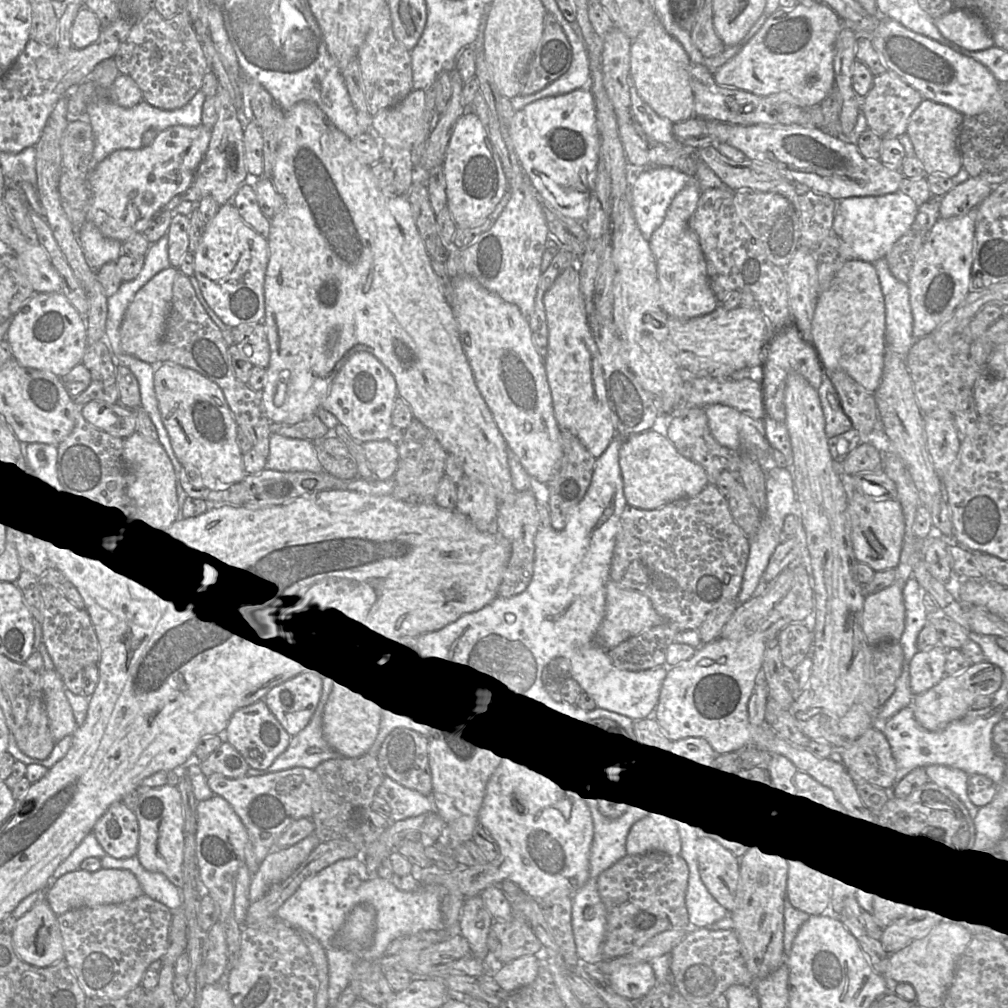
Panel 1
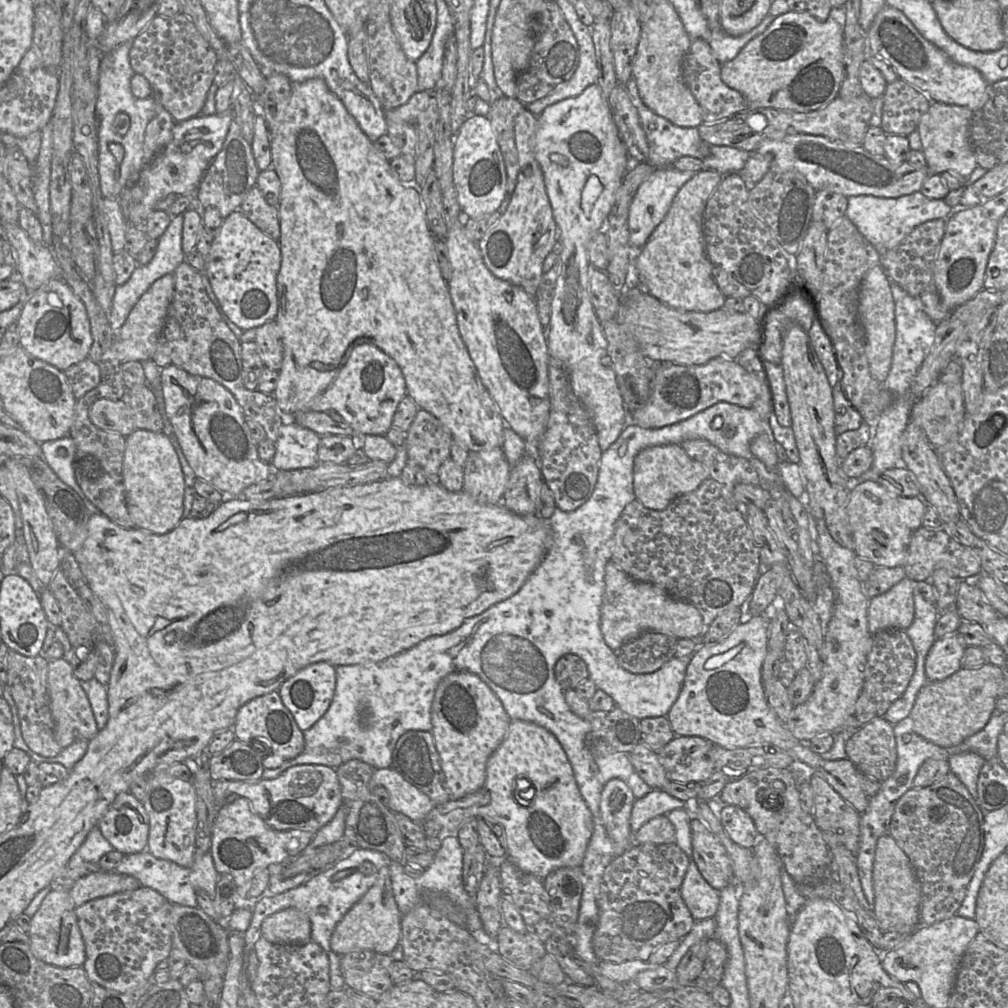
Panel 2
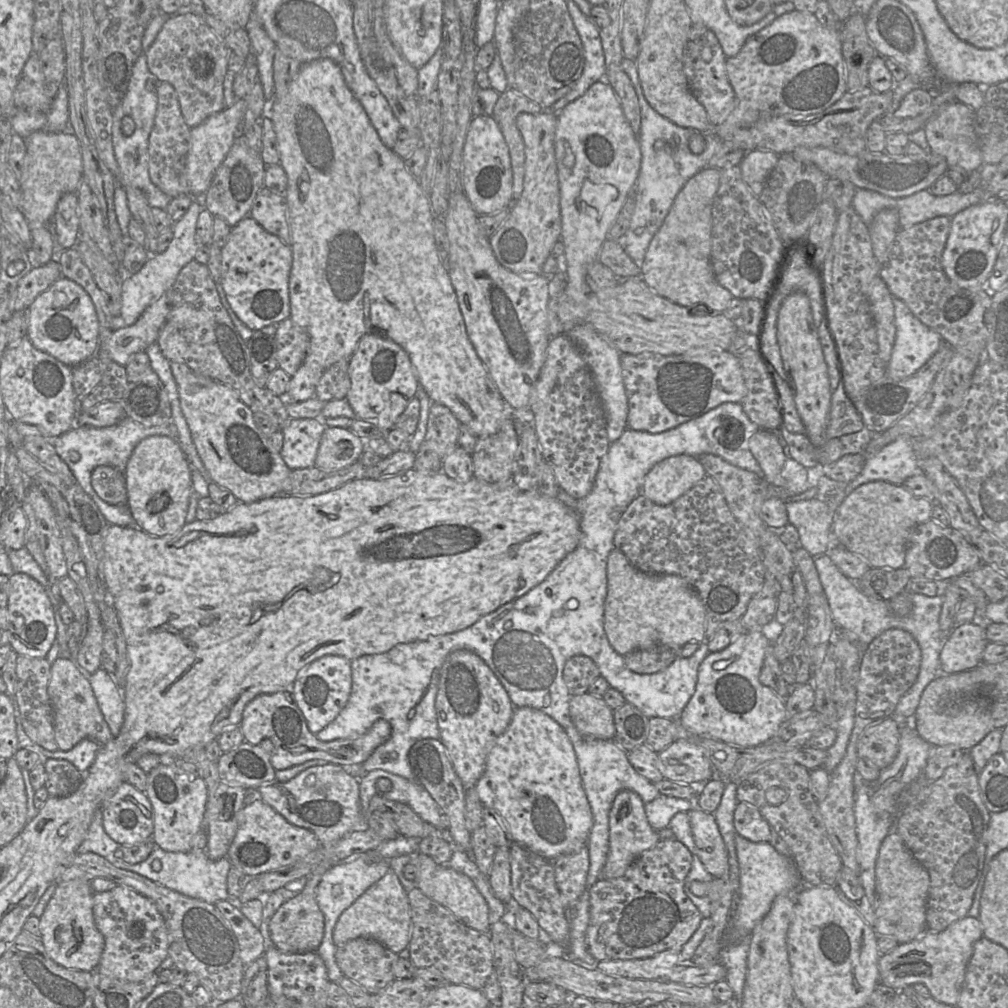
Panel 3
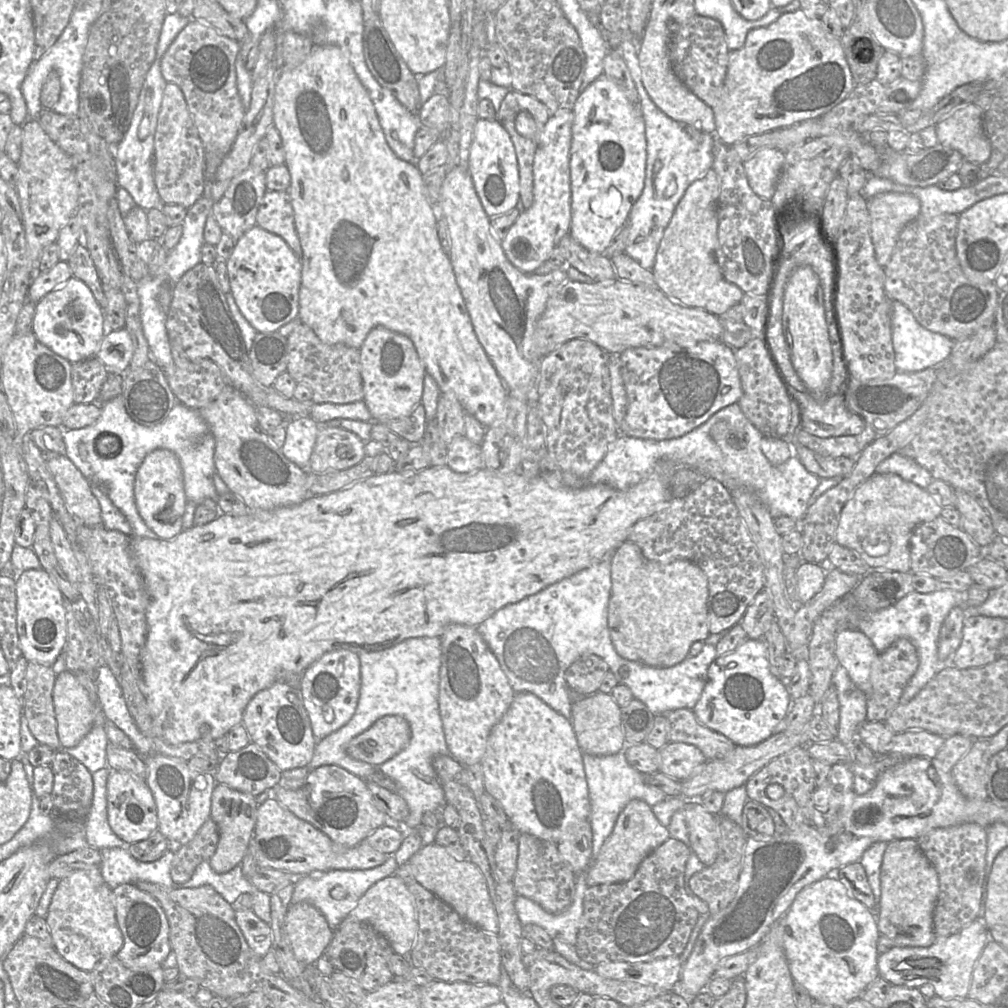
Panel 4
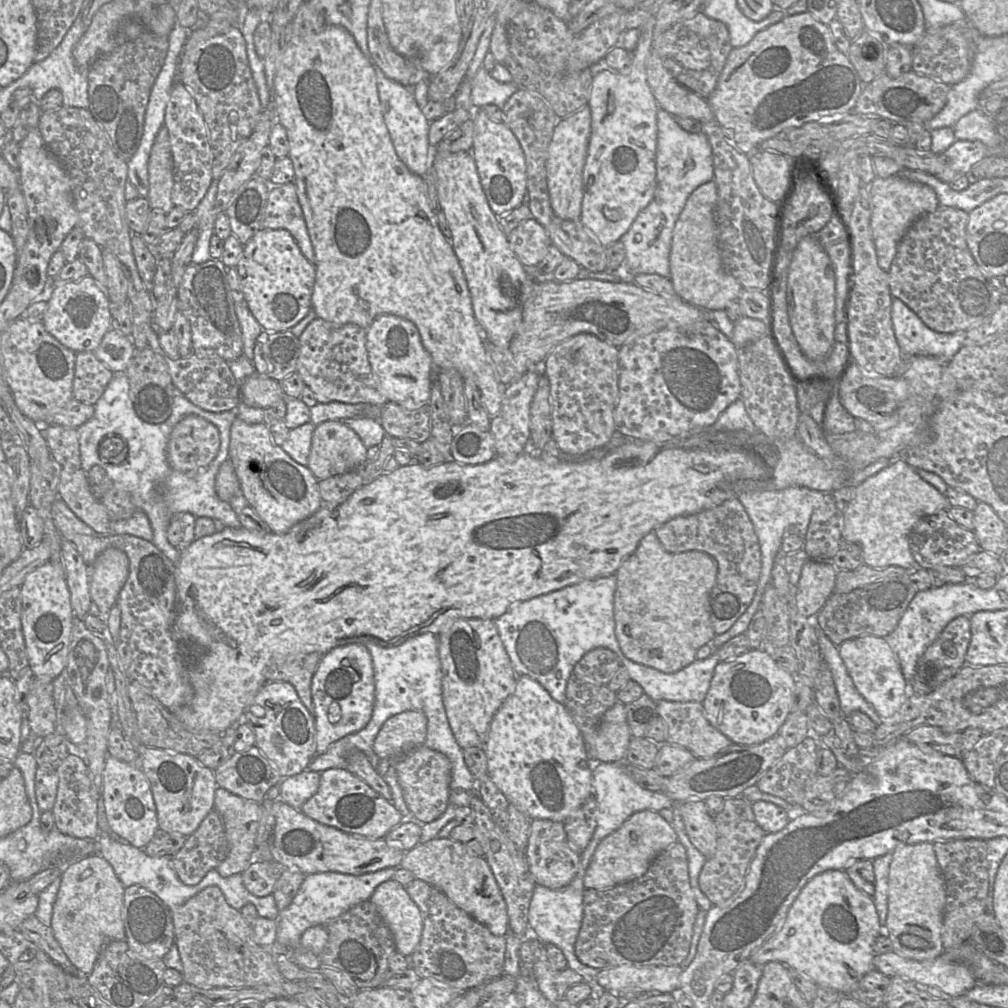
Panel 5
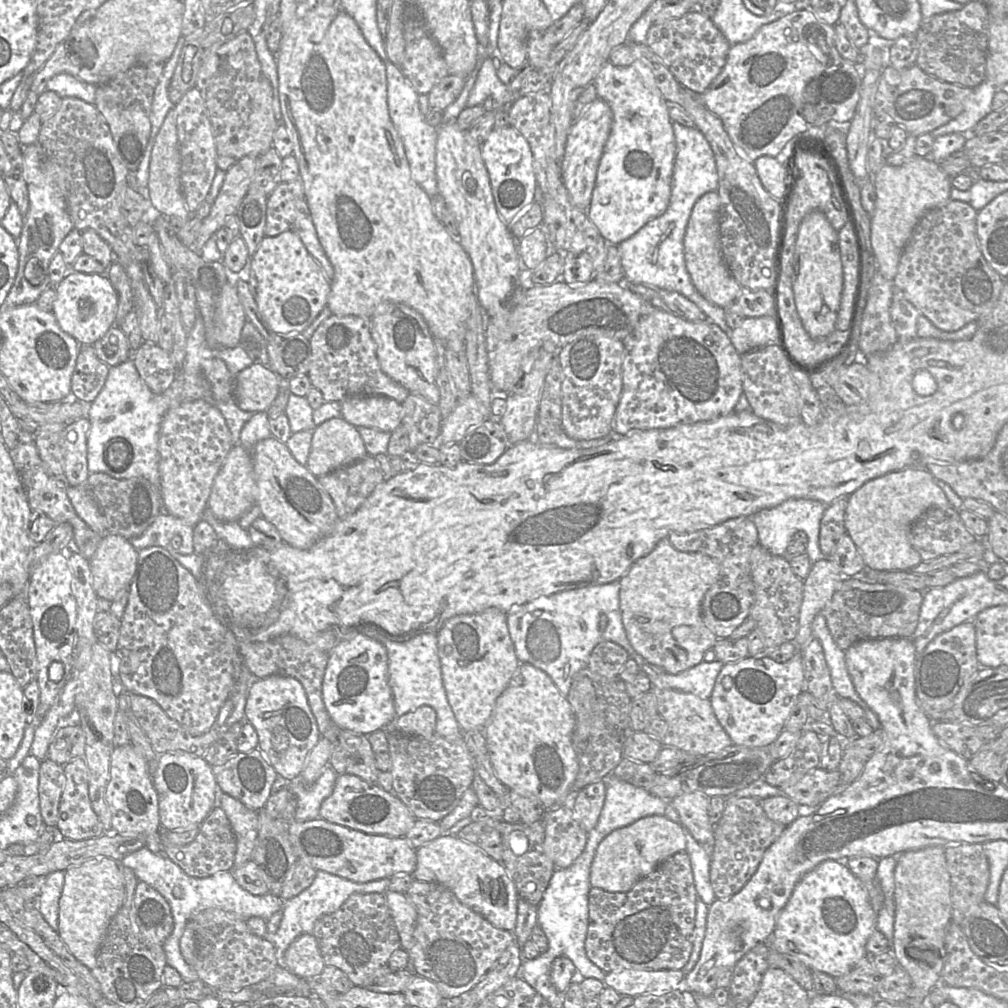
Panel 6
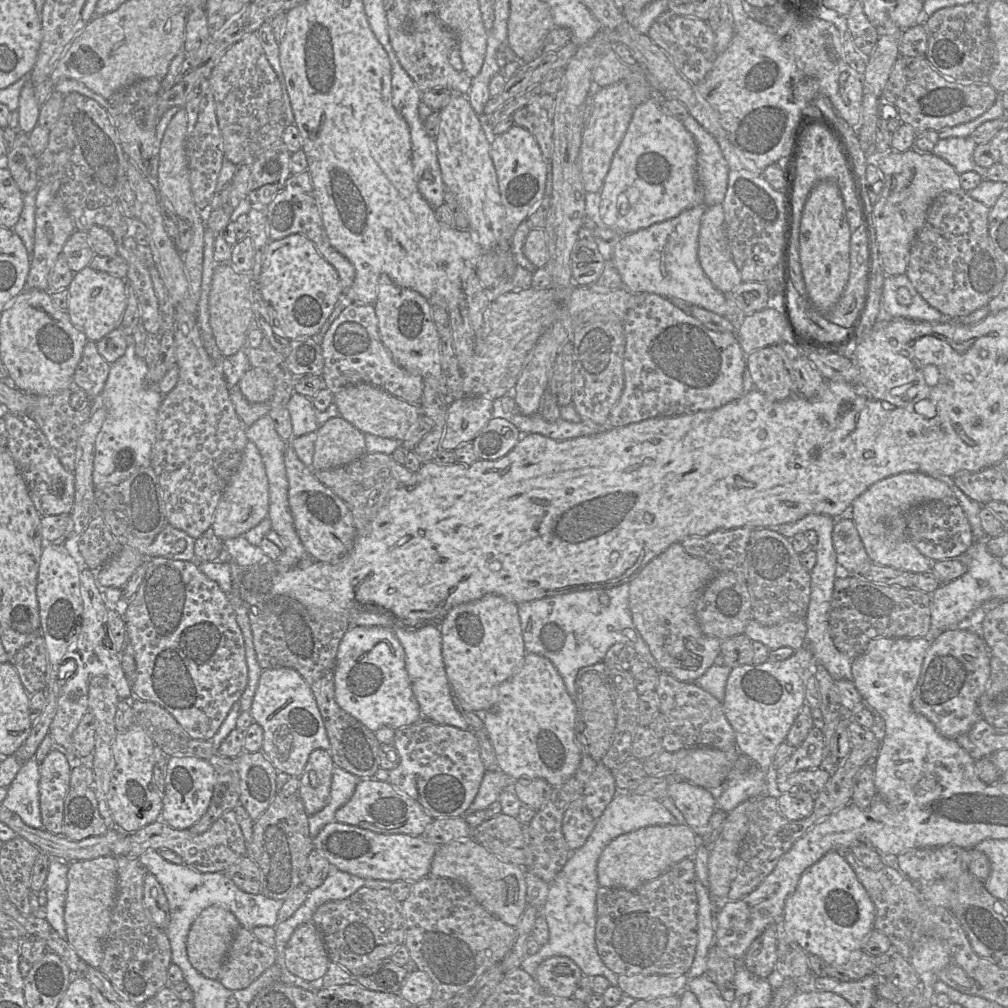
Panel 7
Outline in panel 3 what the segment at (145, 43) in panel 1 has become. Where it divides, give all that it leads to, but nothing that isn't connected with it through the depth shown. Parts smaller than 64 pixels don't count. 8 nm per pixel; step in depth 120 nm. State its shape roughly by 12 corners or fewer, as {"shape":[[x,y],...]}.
{"shape":[[170,15],[145,52],[190,128],[226,108],[231,51],[201,15]]}

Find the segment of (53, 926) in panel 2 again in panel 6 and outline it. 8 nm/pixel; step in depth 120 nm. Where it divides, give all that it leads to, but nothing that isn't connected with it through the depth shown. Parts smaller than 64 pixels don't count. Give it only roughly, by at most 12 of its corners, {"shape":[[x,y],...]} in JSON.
{"shape":[[112,858],[64,872],[57,933],[90,970],[123,904]]}

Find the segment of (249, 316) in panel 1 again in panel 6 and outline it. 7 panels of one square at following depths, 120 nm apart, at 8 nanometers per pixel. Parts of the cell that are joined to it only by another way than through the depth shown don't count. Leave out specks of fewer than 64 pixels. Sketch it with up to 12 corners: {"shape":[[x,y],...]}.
{"shape":[[293,232],[265,236],[248,286],[275,334],[304,331],[331,288]]}

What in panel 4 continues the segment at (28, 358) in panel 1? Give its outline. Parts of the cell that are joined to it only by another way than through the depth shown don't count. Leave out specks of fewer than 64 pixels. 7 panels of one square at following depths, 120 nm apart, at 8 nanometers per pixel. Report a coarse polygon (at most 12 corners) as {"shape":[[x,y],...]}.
{"shape":[[76,277],[35,308],[36,338],[71,364],[96,356],[104,311]]}

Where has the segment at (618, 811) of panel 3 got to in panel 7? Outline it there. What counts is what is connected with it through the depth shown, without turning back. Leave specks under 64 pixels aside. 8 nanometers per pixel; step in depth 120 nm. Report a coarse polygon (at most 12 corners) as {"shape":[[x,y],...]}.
{"shape":[[684,825],[647,826],[603,849],[599,886],[633,890],[685,858]]}

